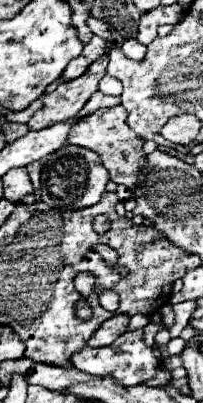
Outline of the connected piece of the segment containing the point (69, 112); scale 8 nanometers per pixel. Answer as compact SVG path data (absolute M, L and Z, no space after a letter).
M108 55L92 63L86 75L68 81L66 85L62 83L52 93L42 95L44 107L32 115L32 119L28 121L28 129L40 131L60 121L72 119L92 97L92 93L98 91L98 81L106 75L106 63L108 63Z

